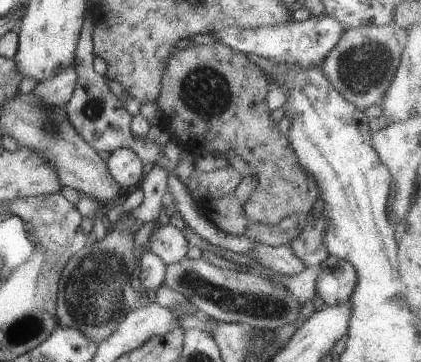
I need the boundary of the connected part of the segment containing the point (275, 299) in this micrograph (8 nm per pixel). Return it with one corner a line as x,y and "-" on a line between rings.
184,257
176,263
167,264
163,285
183,295
188,303
194,304
196,309
203,311
209,318
214,318
218,322
246,324
254,329
274,330
285,323
292,323
298,317
300,309
294,296
272,280
259,276
256,272
217,268
203,259
191,260

